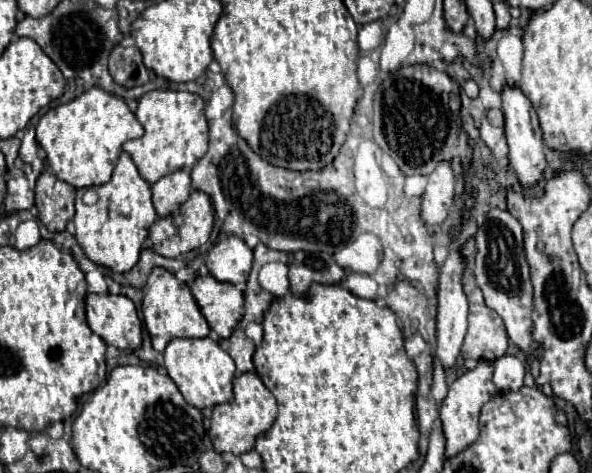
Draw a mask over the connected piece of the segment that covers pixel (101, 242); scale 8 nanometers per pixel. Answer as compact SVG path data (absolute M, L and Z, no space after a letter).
M122 151L112 179L104 185L98 185L96 193L96 205L84 205L80 189L76 193L76 215L72 220L76 225L76 241L84 249L86 257L96 265L104 265L116 273L126 273L126 269L136 265L142 251L142 241L146 239L150 225L158 219L158 213L152 205L150 183L140 177L132 157Z

